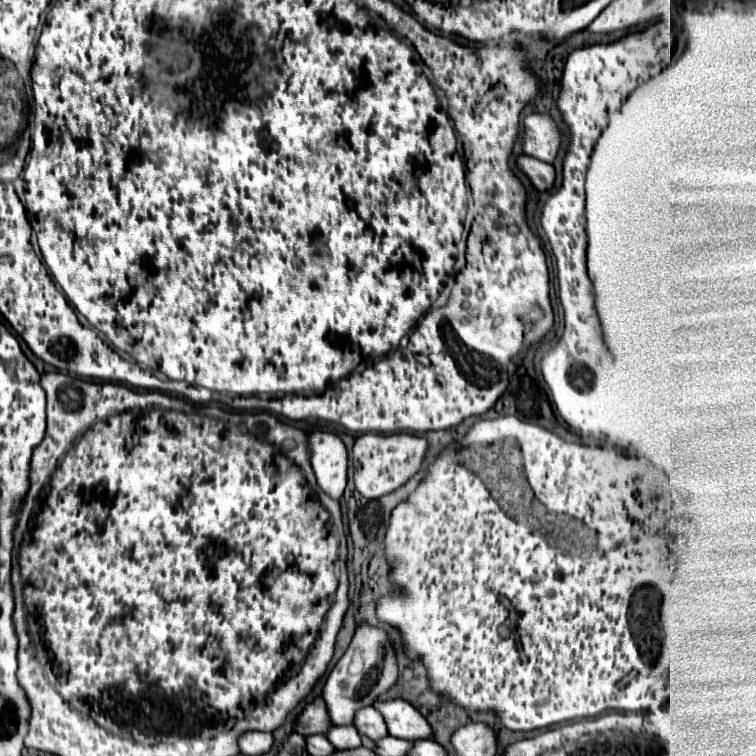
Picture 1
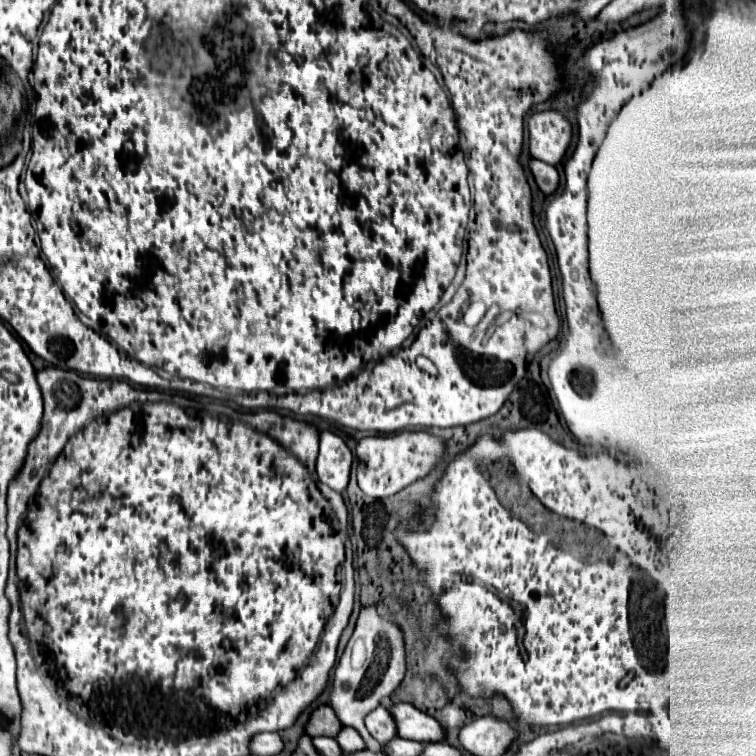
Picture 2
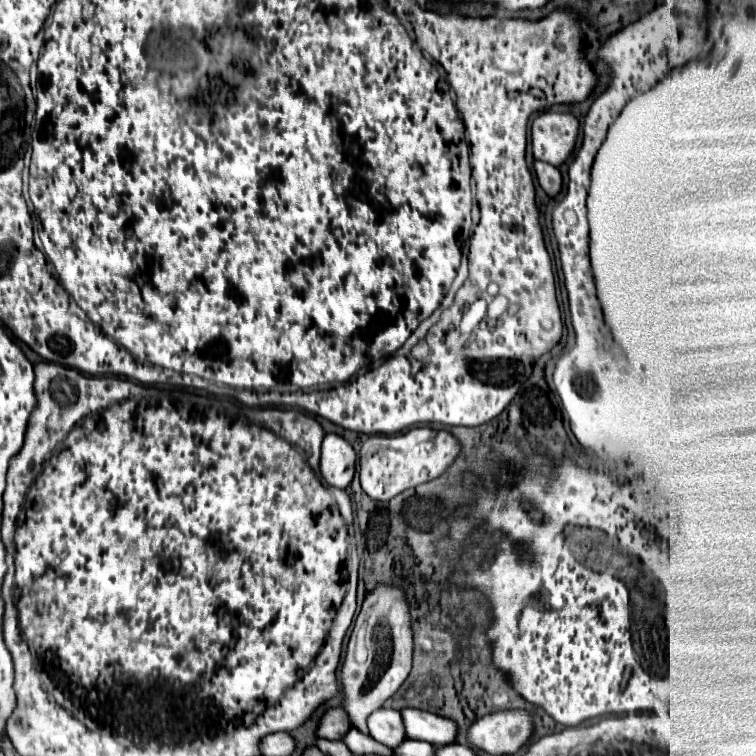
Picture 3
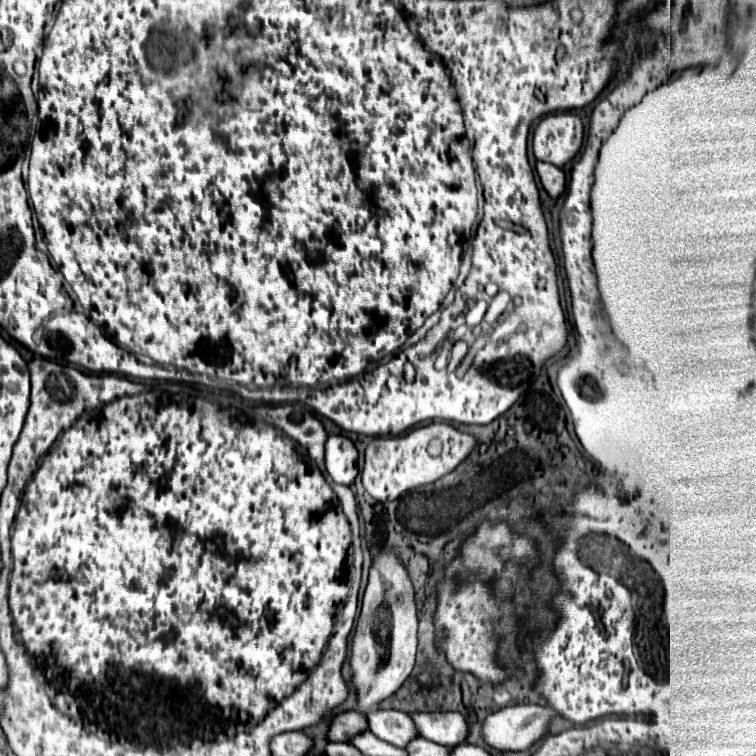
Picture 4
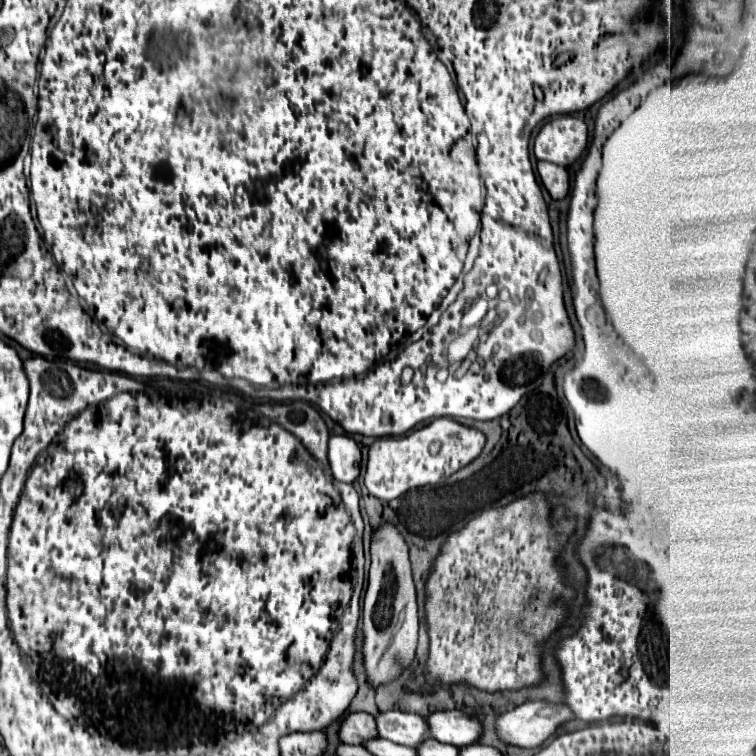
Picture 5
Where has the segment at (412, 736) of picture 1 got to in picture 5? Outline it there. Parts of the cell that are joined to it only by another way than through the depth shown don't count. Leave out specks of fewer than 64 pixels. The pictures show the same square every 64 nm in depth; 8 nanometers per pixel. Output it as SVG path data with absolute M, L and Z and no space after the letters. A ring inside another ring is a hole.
M448 710L434 712L426 716L426 724L430 728L430 736L442 744L452 746L468 746L478 740L482 728L480 722L464 710Z

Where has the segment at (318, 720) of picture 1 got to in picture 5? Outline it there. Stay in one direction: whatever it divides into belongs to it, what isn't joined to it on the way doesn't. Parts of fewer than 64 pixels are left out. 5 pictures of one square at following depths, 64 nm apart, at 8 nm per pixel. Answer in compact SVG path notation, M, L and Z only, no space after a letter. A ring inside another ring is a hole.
M352 712L348 714L338 730L338 738L344 744L362 744L364 740L376 738L376 724L368 712Z

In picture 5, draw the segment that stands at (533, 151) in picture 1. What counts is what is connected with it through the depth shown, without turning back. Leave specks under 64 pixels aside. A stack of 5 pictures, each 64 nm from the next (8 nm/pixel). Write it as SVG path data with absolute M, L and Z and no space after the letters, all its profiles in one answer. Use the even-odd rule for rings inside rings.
M558 116L548 120L536 140L534 154L538 160L546 160L558 166L570 166L578 160L588 144L586 124L576 116Z

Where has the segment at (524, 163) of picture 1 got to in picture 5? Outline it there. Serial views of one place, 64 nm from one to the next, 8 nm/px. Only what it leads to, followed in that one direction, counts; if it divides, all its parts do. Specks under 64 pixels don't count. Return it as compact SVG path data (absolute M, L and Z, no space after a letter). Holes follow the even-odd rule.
M538 162L538 174L540 180L544 184L544 188L548 190L548 194L554 200L560 200L568 194L570 190L570 176L568 170L562 166L556 166L552 162Z

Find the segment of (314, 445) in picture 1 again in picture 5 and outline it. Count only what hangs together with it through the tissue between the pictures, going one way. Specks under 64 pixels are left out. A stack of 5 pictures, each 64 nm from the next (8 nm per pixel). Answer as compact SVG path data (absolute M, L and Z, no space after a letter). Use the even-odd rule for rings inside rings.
M331 435L328 442L328 462L330 462L330 470L332 470L332 476L338 480L338 482L354 482L360 474L360 468L358 468L358 462L362 460L362 454L360 454L360 448L358 444L352 440L352 437L348 435Z

